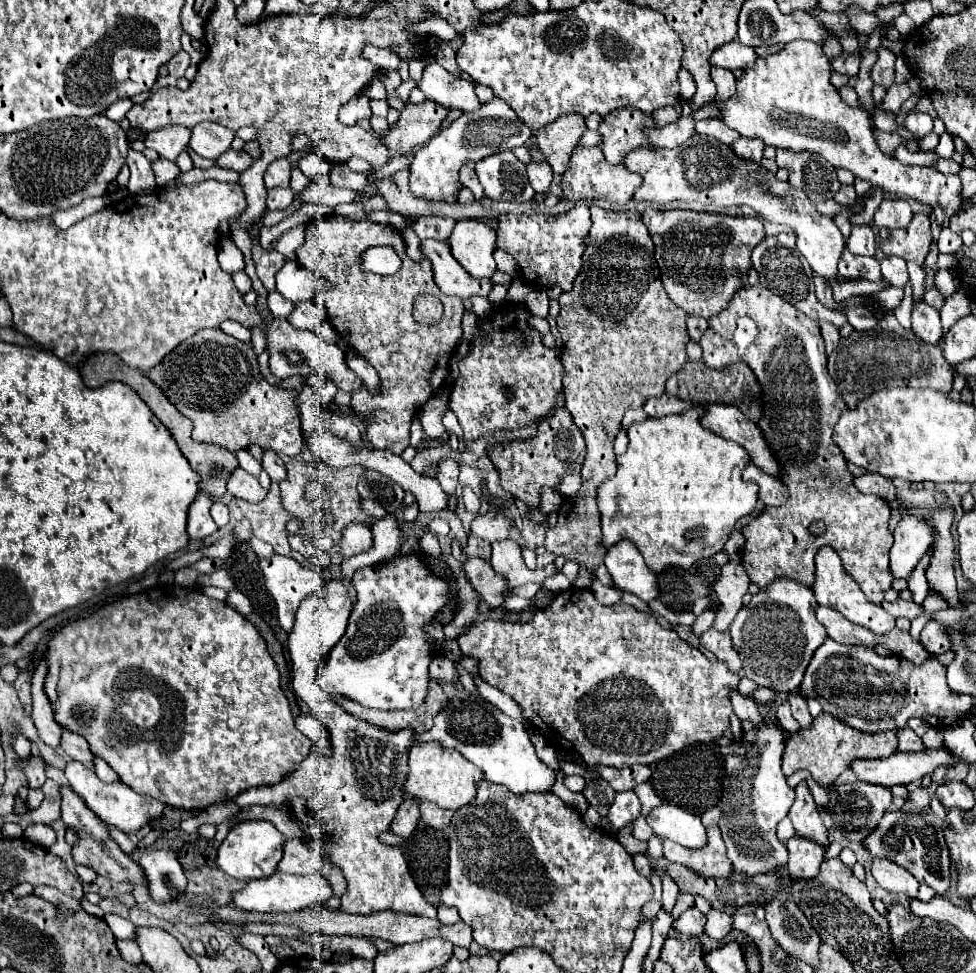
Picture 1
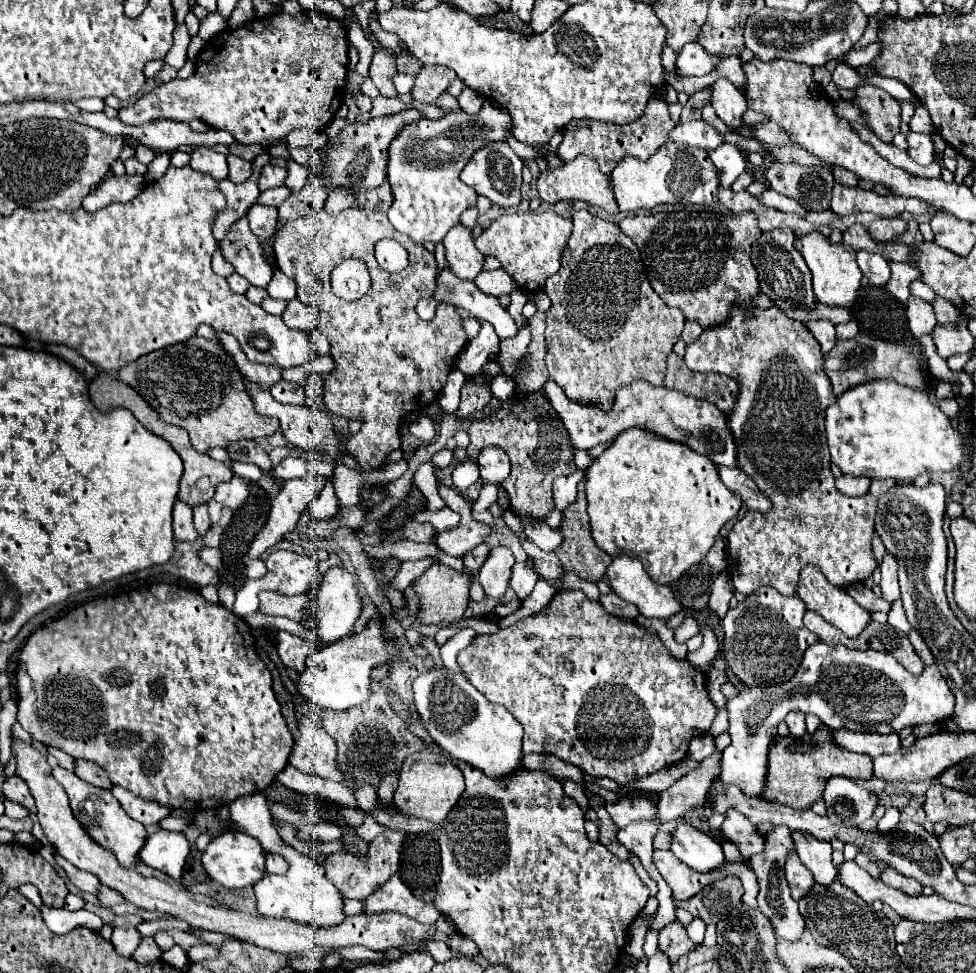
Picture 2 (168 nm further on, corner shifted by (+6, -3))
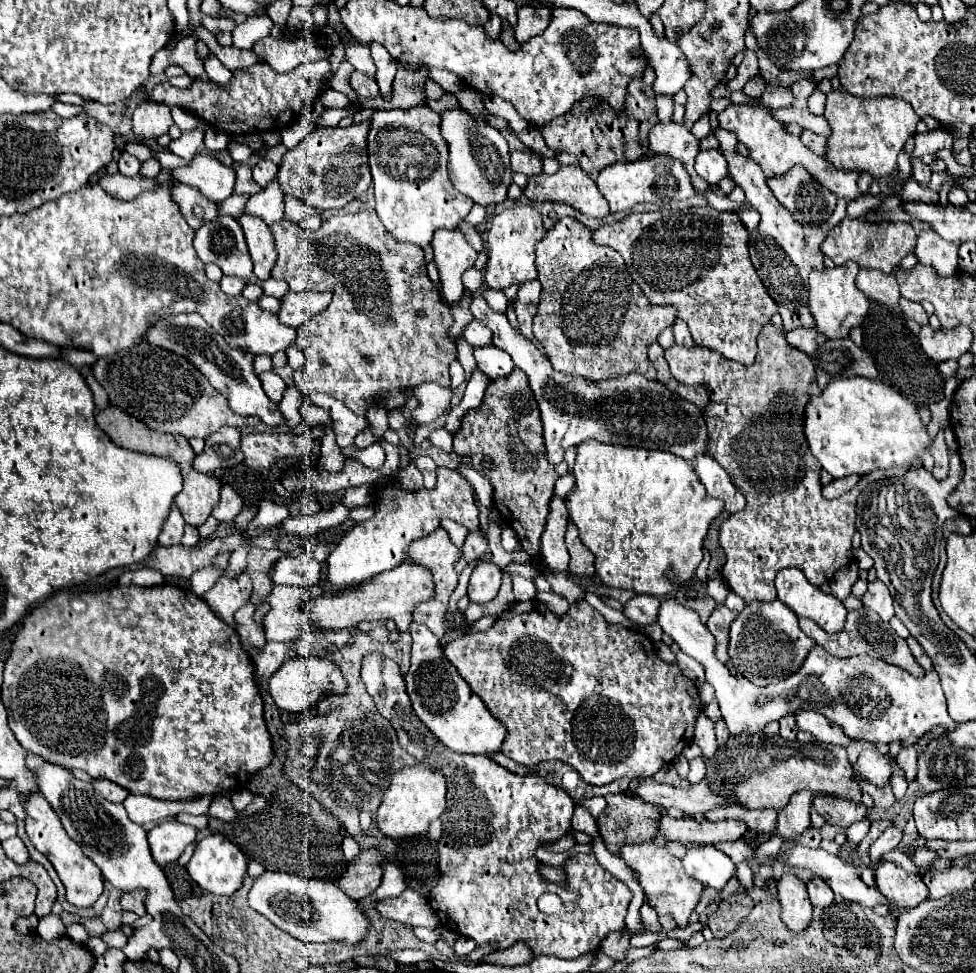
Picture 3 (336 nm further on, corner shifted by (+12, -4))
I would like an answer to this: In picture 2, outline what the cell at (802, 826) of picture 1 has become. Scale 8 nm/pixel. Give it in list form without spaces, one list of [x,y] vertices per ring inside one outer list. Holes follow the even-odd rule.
[[[793,832],[793,840],[797,856],[811,870],[815,882],[821,886],[831,886],[837,878],[837,868],[831,862],[831,844],[817,840],[807,832]]]

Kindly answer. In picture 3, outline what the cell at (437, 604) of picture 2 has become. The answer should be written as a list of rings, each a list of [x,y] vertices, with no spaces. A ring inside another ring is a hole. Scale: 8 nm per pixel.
[[[405,563],[397,569],[391,569],[389,573],[381,573],[381,577],[375,577],[373,581],[367,581],[365,585],[357,589],[349,589],[345,593],[333,593],[329,591],[329,585],[325,587],[325,595],[317,601],[309,601],[309,617],[317,621],[321,629],[343,629],[351,627],[361,621],[373,621],[373,619],[393,619],[397,623],[397,629],[403,633],[413,623],[411,615],[413,609],[435,597],[435,581],[429,569]]]

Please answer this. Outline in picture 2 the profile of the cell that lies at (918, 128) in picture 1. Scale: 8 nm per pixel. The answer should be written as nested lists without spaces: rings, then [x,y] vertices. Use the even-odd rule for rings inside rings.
[[[909,132],[907,142],[909,142],[909,156],[911,156],[917,164],[927,166],[927,164],[933,162],[933,144],[931,144],[931,136],[929,136],[929,134]]]

